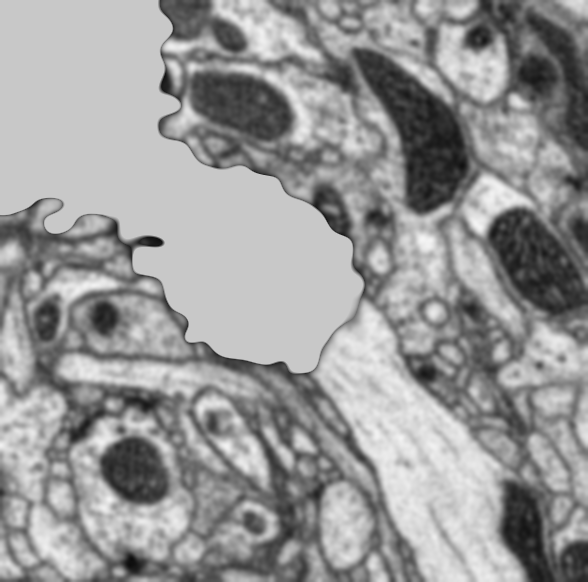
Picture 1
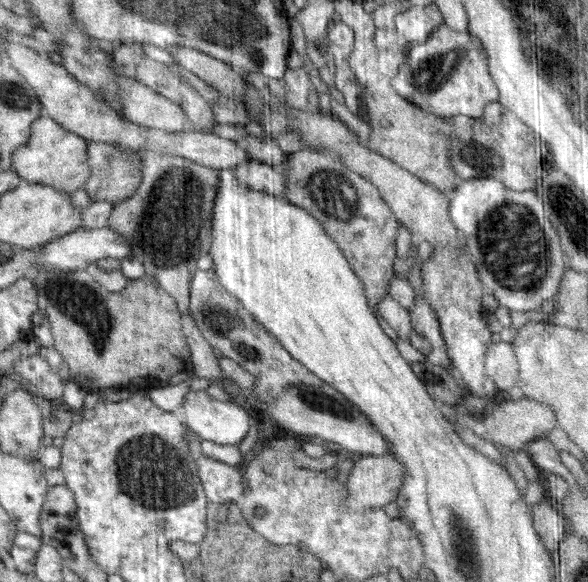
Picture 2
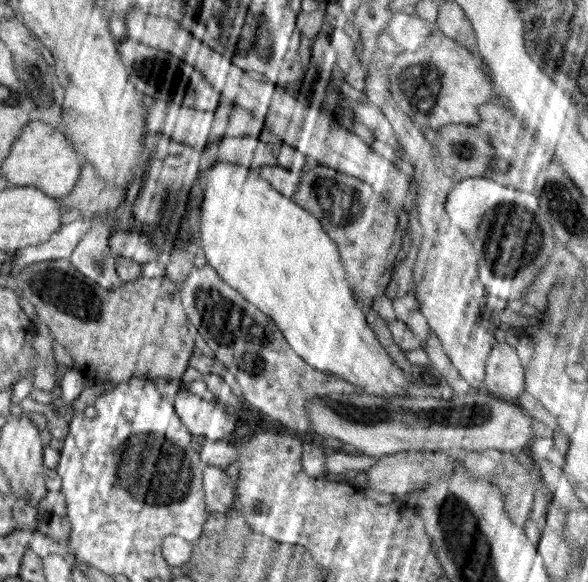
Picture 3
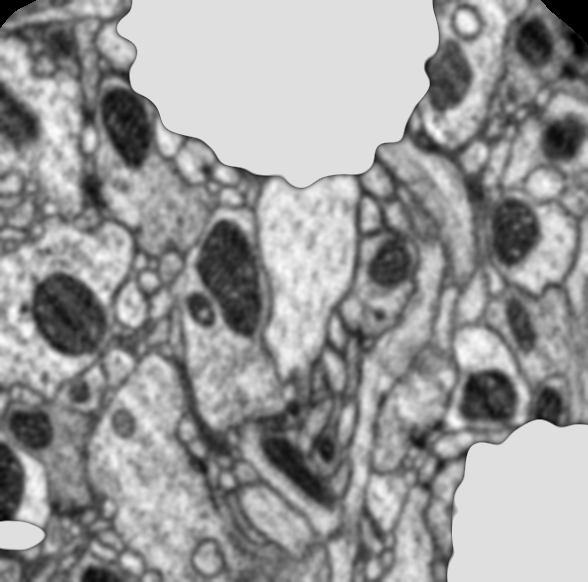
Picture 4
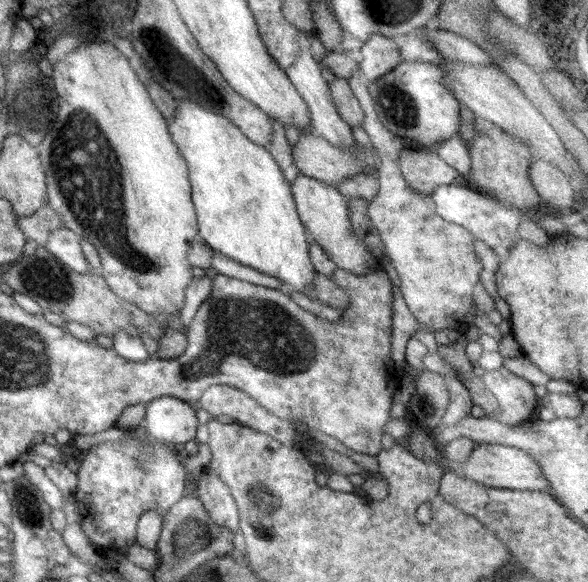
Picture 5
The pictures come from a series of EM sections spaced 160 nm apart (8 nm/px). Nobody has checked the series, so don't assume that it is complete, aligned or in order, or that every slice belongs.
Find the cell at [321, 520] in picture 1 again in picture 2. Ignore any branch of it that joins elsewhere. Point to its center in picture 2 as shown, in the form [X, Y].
[374, 483]

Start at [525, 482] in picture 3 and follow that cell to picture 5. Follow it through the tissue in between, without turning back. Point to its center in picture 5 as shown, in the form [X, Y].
[326, 546]

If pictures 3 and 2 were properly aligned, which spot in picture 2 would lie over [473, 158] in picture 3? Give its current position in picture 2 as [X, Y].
[473, 158]

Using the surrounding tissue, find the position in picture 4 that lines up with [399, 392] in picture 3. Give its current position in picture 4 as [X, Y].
[299, 437]

